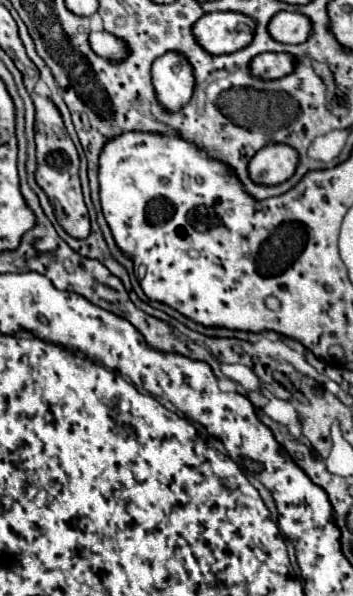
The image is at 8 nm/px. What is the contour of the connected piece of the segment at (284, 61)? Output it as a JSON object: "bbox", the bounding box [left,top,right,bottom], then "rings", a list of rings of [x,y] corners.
{"bbox":[253,52,297,80],"rings":[[[265,52],[257,58],[253,58],[253,76],[265,78],[265,80],[277,80],[295,70],[297,58],[287,52]]]}

